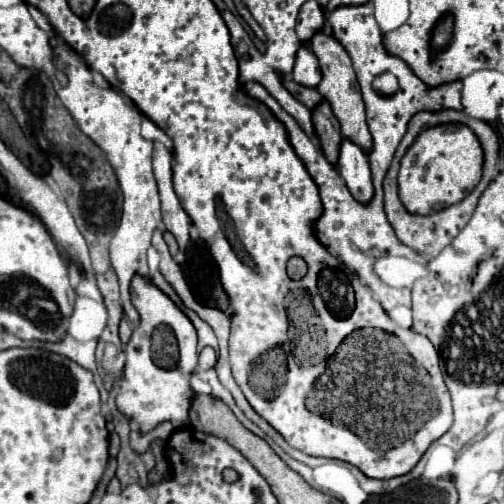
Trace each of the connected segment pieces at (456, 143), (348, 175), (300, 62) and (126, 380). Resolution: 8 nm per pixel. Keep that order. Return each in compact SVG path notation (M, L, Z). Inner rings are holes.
M439 124L421 130L401 160L399 196L409 212L437 212L447 204L457 204L481 180L483 148L475 132L465 124Z
M343 140L341 154L339 154L339 174L343 176L349 192L361 204L369 204L375 196L369 158L367 154L349 140Z
M301 46L301 50L297 52L293 80L301 86L307 86L307 88L317 88L317 84L321 82L319 62L315 60L315 54L307 46Z
M135 276L131 284L131 300L141 314L141 322L125 348L125 370L117 394L117 408L123 416L141 424L143 434L151 432L161 422L171 422L175 428L189 426L189 408L195 398L189 378L197 368L195 328L155 284L145 282L141 276ZM169 336L175 336L177 354L165 350Z

